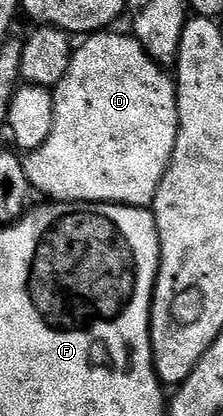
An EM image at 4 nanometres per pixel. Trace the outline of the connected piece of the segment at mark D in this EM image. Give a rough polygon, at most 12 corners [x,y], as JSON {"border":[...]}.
{"border":[[86,37],[23,164],[55,202],[154,205],[176,81]]}

